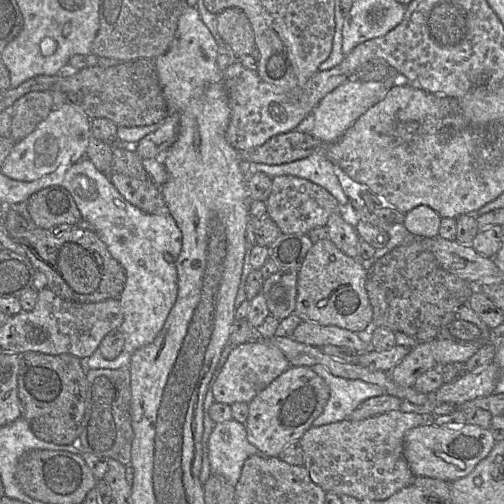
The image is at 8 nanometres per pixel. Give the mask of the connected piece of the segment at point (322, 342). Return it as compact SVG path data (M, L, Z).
M300 322L291 338L316 348L334 345L351 349L357 353L370 349L355 332L337 326L322 326L311 322Z

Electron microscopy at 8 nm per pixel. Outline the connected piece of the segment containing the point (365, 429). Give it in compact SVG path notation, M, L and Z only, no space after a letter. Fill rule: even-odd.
M404 407L363 420L344 419L311 426L299 439L303 450L303 466L311 480L325 492L362 499L384 500L412 484L415 477L404 457L405 433L430 422L416 409Z

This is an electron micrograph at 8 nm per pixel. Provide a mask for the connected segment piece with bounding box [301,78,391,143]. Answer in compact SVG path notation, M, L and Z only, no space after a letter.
M349 79L321 99L312 113L301 122L301 129L324 143L336 142L368 109L382 101L390 89L382 81Z

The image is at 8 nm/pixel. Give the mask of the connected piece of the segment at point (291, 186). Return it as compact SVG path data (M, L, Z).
M288 175L272 178L271 192L265 203L267 216L284 235L307 234L316 227L323 227L328 217L340 209L338 201L324 188L306 179Z

